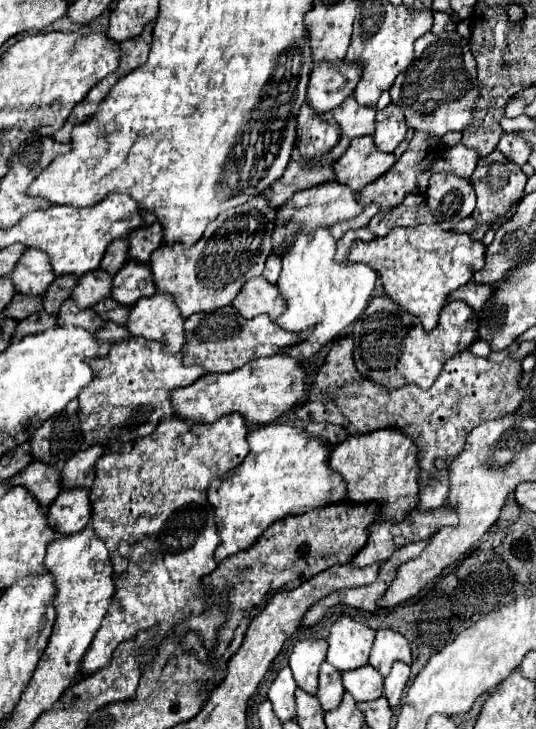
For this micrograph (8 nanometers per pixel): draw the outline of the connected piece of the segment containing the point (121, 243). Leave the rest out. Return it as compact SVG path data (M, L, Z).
M127 238L111 242L107 246L103 260L101 260L101 268L107 270L109 274L119 272L119 268L123 268L123 264L127 262L127 252L129 252L129 240Z

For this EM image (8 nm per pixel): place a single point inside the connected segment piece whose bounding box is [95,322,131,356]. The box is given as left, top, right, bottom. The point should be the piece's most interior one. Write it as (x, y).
(111, 333)

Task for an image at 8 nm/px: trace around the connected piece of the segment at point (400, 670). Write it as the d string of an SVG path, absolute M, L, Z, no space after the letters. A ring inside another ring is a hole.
M395 662L389 676L385 678L385 690L383 690L391 708L399 704L407 680L409 680L409 666L405 662Z

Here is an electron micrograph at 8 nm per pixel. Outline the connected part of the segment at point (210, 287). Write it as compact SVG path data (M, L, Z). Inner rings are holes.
M261 194L235 210L219 214L207 226L205 236L191 248L185 248L181 242L173 246L163 244L151 254L149 262L155 286L175 298L185 318L195 312L213 312L229 306L249 278L261 276L263 264L273 252L275 216L277 210L271 208Z

